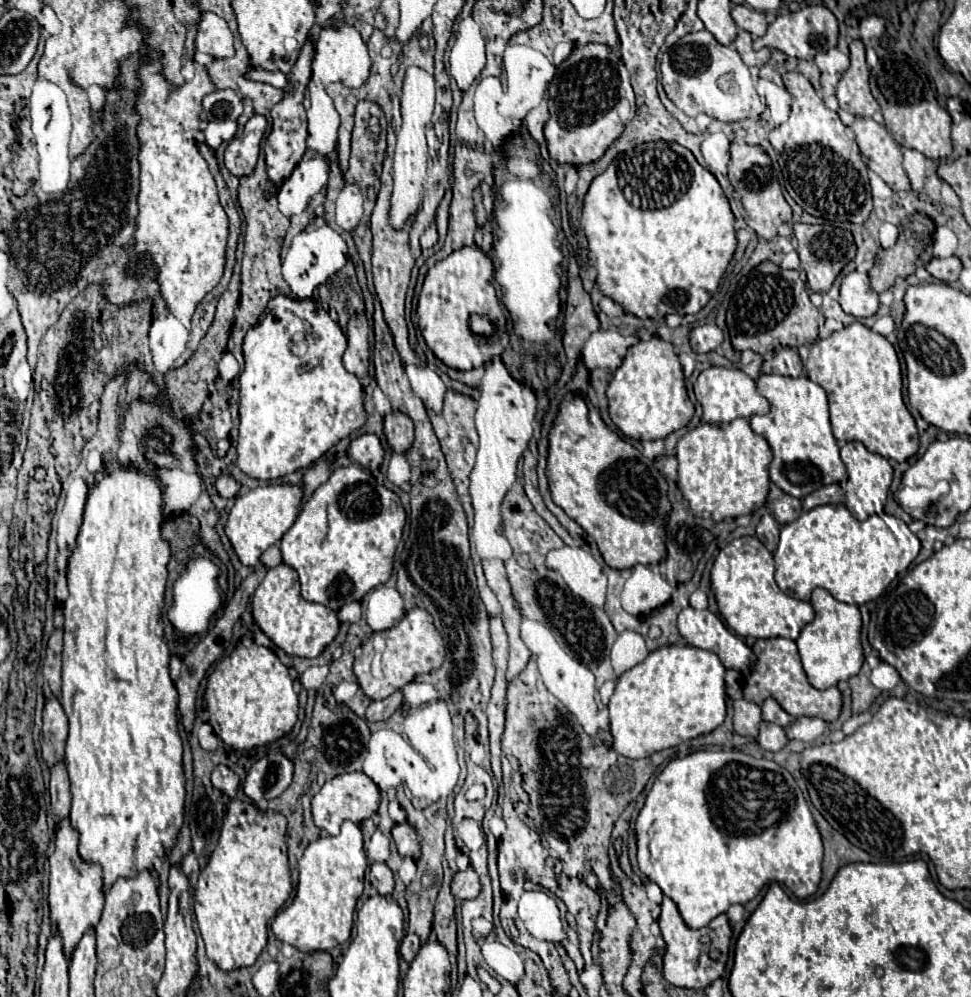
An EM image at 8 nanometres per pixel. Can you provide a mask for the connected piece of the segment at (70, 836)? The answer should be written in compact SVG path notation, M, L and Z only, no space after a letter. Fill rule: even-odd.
M69 821L59 823L55 853L49 857L51 877L49 877L49 909L51 909L51 923L59 931L63 939L63 951L69 959L81 941L81 937L97 927L101 911L103 911L103 891L101 891L101 867L83 863L77 853L77 835L71 831Z

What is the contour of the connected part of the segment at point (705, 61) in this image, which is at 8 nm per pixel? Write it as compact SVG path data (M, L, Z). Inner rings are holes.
M709 31L689 33L671 45L661 61L663 89L667 97L689 117L707 113L719 121L741 121L759 117L765 105L753 87L747 65L741 61L737 49L715 41Z

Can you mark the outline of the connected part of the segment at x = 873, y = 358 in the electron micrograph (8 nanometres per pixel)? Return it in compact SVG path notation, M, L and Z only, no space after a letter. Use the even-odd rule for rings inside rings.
M855 321L849 327L831 333L827 339L815 341L811 345L805 371L811 381L815 381L827 391L831 425L833 425L833 435L837 441L861 441L871 453L879 453L893 461L907 461L909 457L917 453L919 435L917 435L915 419L911 417L911 413L907 411L903 403L901 365L899 365L893 345L885 337L873 333L869 327Z

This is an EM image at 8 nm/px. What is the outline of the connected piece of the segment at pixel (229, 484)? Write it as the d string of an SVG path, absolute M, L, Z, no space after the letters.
M223 475L215 481L215 489L226 499L235 499L241 493L241 485L231 475Z

